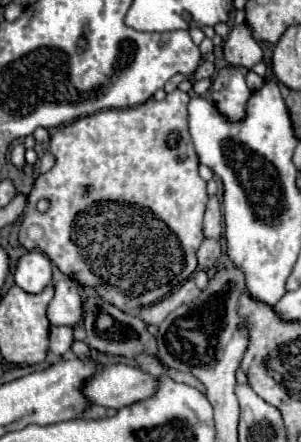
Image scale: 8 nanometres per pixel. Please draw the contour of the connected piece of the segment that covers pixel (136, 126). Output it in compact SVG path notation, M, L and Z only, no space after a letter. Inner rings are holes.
M176 89L162 101L148 99L138 107L106 109L58 127L50 141L56 165L36 177L28 195L26 215L18 233L20 243L26 249L40 249L64 275L76 277L80 285L92 287L104 301L126 313L166 297L196 269L196 251L204 241L202 217L208 193L206 181L198 175L198 157L188 133L188 101L190 95ZM174 131L180 133L180 141L176 147L170 147L166 139ZM180 155L184 157L182 163L176 161ZM38 199L50 201L46 213L36 209ZM34 225L42 229L40 239L28 237L28 229Z

